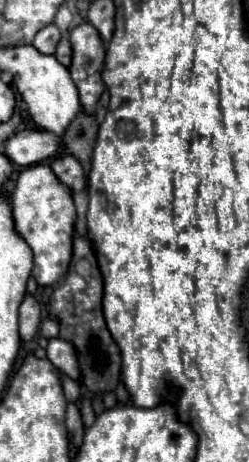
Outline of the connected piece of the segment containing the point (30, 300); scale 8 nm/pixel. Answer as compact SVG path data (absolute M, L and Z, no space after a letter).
M26 295L20 305L20 337L24 341L30 341L38 333L40 323L40 303L36 295Z

